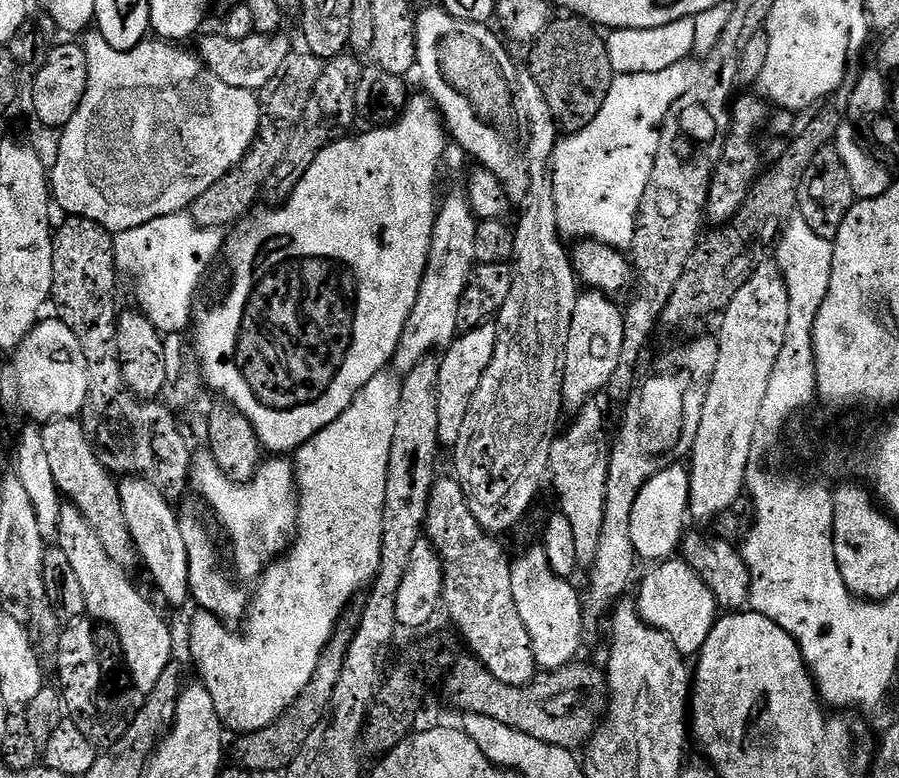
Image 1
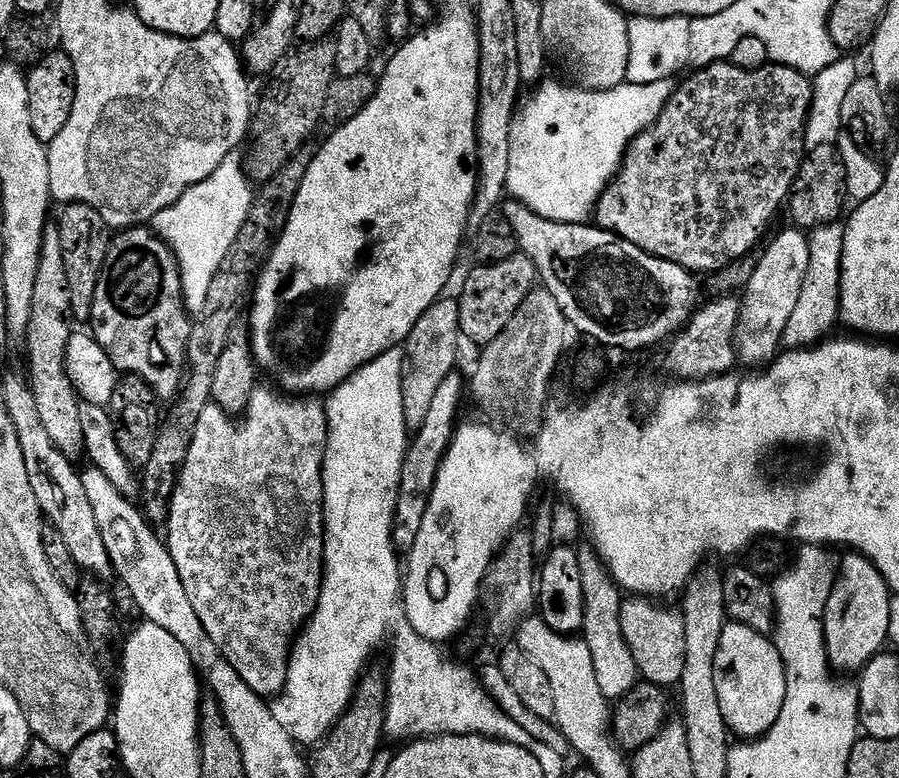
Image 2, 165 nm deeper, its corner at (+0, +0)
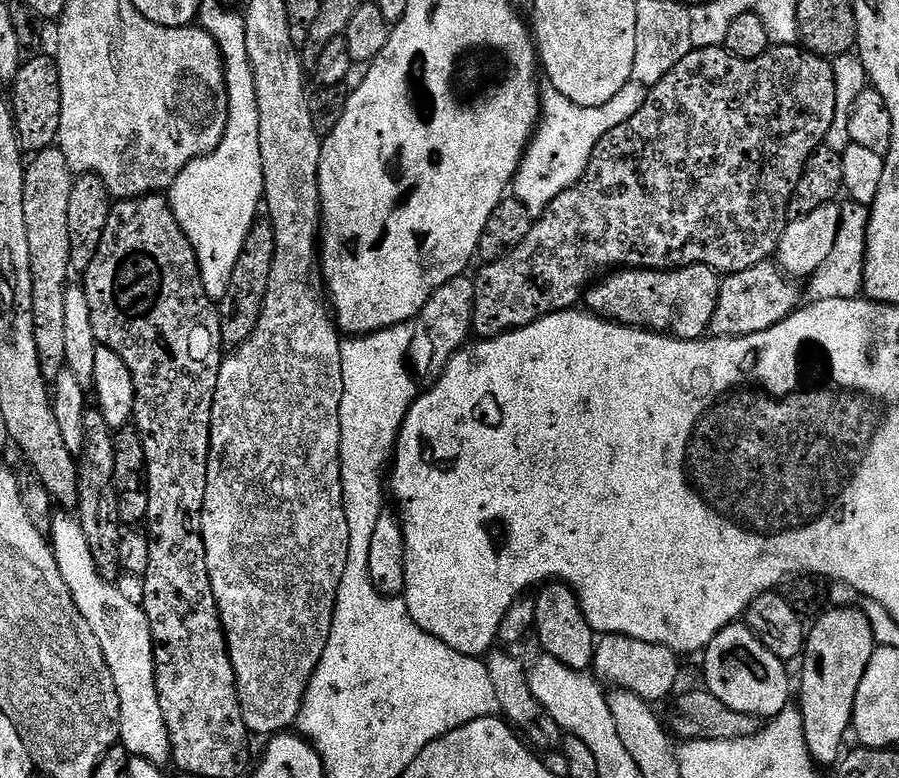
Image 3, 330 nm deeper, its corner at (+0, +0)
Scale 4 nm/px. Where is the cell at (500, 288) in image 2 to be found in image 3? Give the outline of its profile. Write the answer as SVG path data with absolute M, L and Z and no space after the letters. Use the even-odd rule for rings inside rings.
M777 44L769 47L768 51L758 58L731 56L722 46L697 48L686 54L686 58L682 58L682 62L678 62L678 66L674 66L674 70L670 70L670 74L666 74L662 82L648 88L648 97L644 100L642 110L638 110L634 118L622 122L622 126L614 126L614 130L610 130L610 134L603 136L598 146L594 146L594 154L590 154L590 162L580 181L570 186L570 190L562 190L562 194L558 194L558 198L554 198L554 202L550 202L544 212L533 219L532 228L526 238L518 242L504 257L492 263L485 263L480 268L481 272L475 274L473 333L477 337L492 340L503 332L513 332L515 328L532 324L543 316L575 309L581 303L589 285L609 270L671 270L701 264L714 269L717 274L729 274L771 261L776 255L776 247L782 238L784 227L788 225L788 203L794 194L794 186L798 186L798 178L802 178L802 170L813 152L825 143L827 131L834 122L837 104L831 59L814 54L803 46Z

